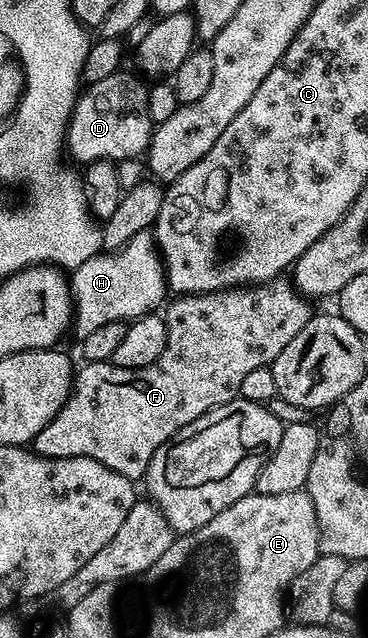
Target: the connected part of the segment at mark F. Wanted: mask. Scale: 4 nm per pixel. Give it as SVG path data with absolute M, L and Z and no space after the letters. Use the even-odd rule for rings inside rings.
M284 275L274 277L271 281L262 281L259 285L218 289L213 293L185 293L173 296L162 313L168 332L166 351L162 351L162 355L158 355L158 359L154 359L154 363L150 363L150 367L138 367L137 369L118 367L111 361L90 361L81 364L81 369L79 366L75 370L72 394L66 399L62 411L58 411L58 415L54 415L54 419L50 419L50 423L46 423L46 427L42 427L42 431L38 431L38 435L30 442L31 448L40 457L94 459L98 463L110 467L110 471L118 471L118 475L126 475L133 483L139 482L143 478L144 472L150 467L150 459L154 459L154 451L158 451L158 447L162 447L162 443L166 443L179 429L186 427L186 423L194 423L194 419L206 415L206 411L237 400L240 397L242 378L249 371L254 371L258 367L271 366L272 360L278 355L282 355L282 347L286 347L286 343L290 343L290 339L294 339L294 335L298 335L298 331L302 331L302 327L306 327L306 323L314 316L314 309L308 305L311 305L309 298L299 293L291 280Z

